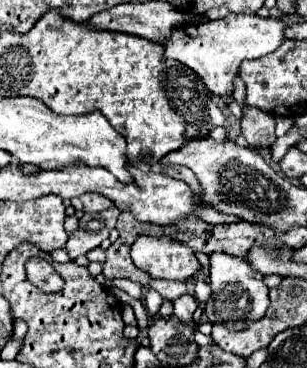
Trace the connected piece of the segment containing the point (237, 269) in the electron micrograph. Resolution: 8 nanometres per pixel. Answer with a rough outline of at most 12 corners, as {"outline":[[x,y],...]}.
{"outline":[[211,253],[207,319],[235,331],[269,307],[263,275]]}

